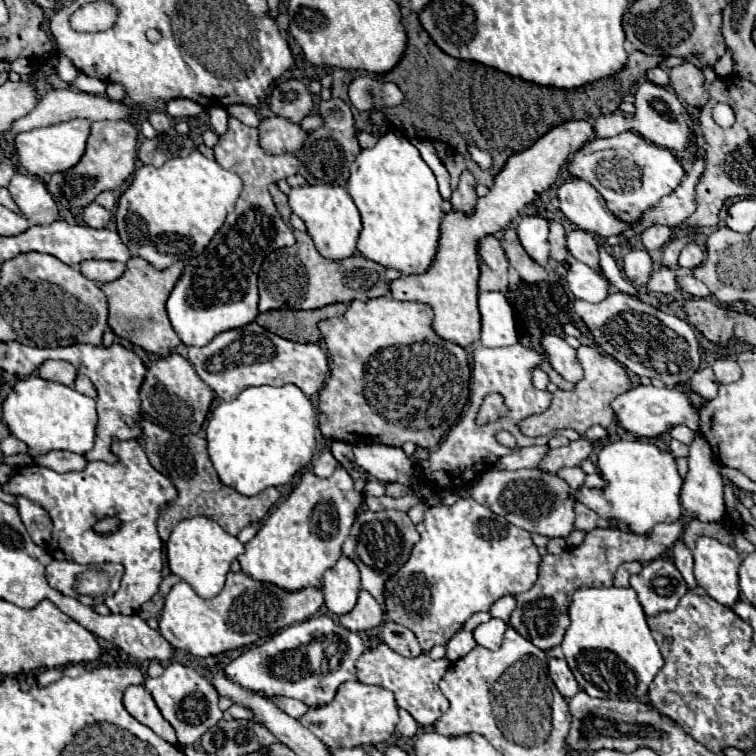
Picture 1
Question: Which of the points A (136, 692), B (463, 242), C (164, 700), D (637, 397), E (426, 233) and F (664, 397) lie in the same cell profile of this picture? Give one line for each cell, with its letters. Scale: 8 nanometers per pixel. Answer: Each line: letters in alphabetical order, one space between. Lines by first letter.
A
B
C
D F
E

